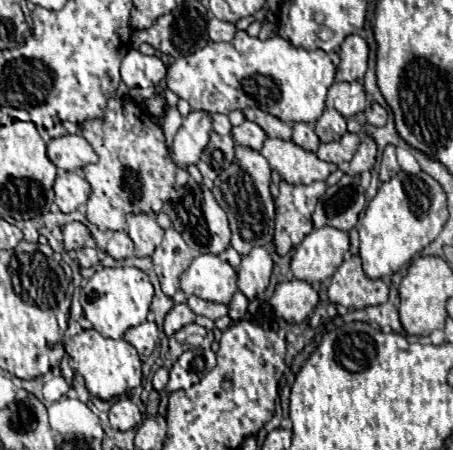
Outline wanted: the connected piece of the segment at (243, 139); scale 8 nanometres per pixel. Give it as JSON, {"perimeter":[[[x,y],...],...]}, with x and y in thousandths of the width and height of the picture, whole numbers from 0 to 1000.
{"perimeter":[[[541,267],[532,280],[514,284],[510,298],[514,298],[514,307],[519,307],[523,320],[550,324],[558,333],[576,333],[581,316],[594,307],[589,293],[576,280],[567,280],[563,271],[550,271],[550,267]]]}

